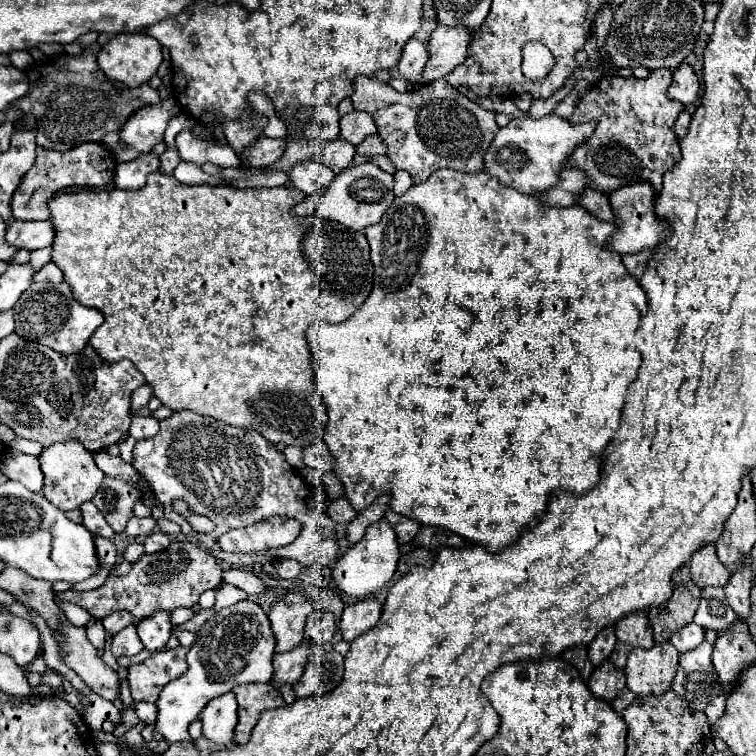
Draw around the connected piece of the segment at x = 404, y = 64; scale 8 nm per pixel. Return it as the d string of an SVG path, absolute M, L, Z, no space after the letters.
M410 39L402 51L398 71L410 83L420 83L420 75L424 75L424 67L428 63L428 51L422 41Z

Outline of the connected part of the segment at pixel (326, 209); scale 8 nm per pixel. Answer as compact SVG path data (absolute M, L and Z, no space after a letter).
M372 163L352 165L352 167L344 169L342 173L338 173L334 177L334 181L328 185L328 189L308 195L302 203L292 207L292 213L332 219L352 231L364 231L366 227L376 225L382 219L382 215L386 213L386 209L392 205L392 199L394 199L392 183L394 183L392 175Z

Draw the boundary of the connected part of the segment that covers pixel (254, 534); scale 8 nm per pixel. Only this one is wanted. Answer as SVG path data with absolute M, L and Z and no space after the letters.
M272 517L248 525L244 529L228 531L220 545L224 551L232 553L254 553L272 547L282 547L292 543L300 533L300 523L288 517Z

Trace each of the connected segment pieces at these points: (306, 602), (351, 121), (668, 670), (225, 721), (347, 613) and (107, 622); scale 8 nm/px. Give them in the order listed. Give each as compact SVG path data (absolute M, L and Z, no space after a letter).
M288 591L272 605L268 617L276 637L276 651L290 651L300 643L304 623L314 609L316 605L304 591Z
M352 111L340 119L340 137L350 141L352 145L362 143L368 135L376 133L376 125L372 123L372 117L364 111Z
M660 643L654 645L652 649L632 649L624 667L626 673L626 687L636 695L636 697L644 697L644 695L662 695L670 689L670 681L676 675L676 667L678 667L678 657L680 653L676 651L676 647L672 647L672 643Z
M224 693L218 699L212 699L212 703L208 703L208 707L204 707L200 713L204 737L222 745L232 743L232 731L238 721L236 707L238 705L234 693Z
M368 597L360 599L356 603L348 603L344 607L342 619L340 619L340 633L346 641L356 639L358 635L366 633L370 627L374 627L380 619L382 613L382 603Z
M116 611L116 613L108 615L108 617L104 617L104 621L102 621L102 625L106 627L106 631L108 631L110 635L114 635L114 633L118 633L118 631L122 631L124 627L134 625L134 623L136 623L136 619L132 619L132 615L128 615L126 611Z

